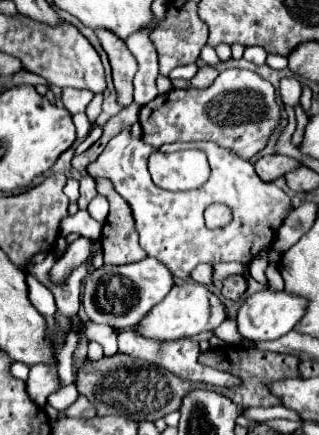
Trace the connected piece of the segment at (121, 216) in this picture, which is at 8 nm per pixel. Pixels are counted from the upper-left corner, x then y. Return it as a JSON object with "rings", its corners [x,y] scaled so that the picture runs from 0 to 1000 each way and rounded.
{"rings":[[[304,409],[304,441],[342,460],[342,497],[317,533],[329,607],[411,607],[448,598],[461,584],[429,556],[404,469],[361,441],[335,409]]]}

